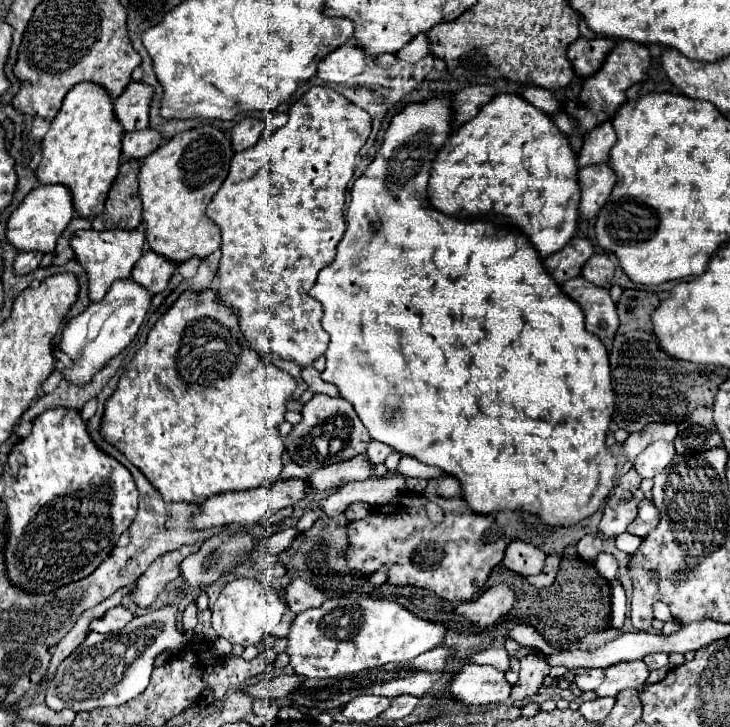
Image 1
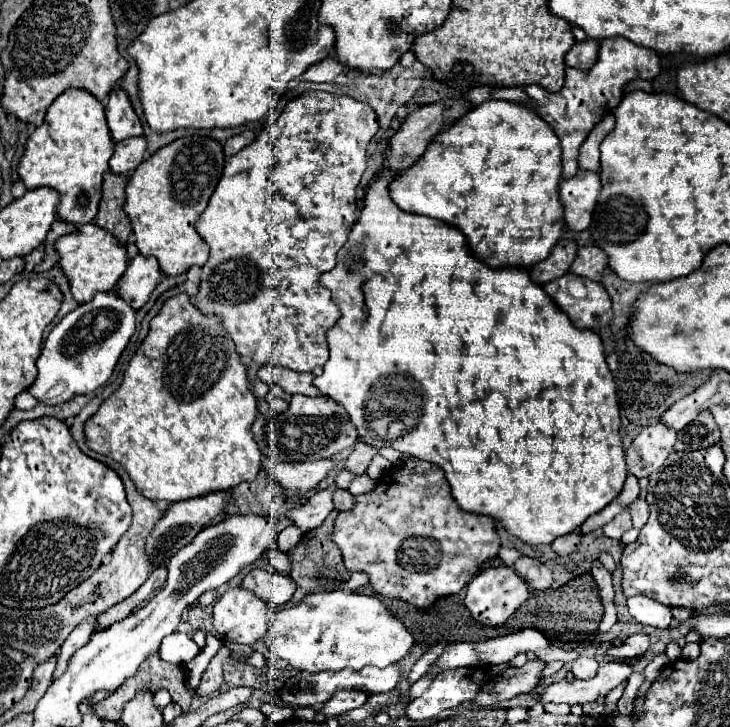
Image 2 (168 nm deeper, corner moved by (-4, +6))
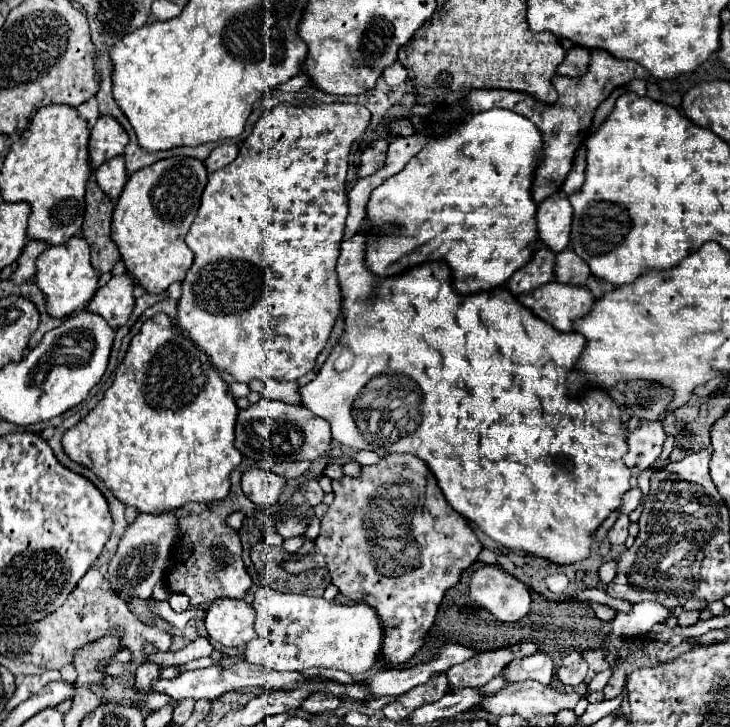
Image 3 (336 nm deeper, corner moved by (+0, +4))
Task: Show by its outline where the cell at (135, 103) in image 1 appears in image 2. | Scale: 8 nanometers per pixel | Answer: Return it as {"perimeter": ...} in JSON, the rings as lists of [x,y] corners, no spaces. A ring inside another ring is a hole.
{"perimeter":[[[120,88],[110,92],[110,102],[106,106],[106,120],[114,142],[142,134],[140,118],[136,116],[132,102],[128,102],[128,94],[124,94],[124,90]]]}

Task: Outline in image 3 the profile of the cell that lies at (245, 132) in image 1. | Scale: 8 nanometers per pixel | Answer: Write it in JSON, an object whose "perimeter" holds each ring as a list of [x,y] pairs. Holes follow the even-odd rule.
{"perimeter":[[[222,144],[210,152],[210,156],[204,160],[204,166],[208,168],[208,174],[212,174],[212,172],[228,166],[236,156],[238,156],[236,144]]]}

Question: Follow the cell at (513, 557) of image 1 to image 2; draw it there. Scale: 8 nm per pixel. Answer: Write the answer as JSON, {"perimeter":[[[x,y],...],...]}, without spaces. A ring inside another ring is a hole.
{"perimeter":[[[500,548],[500,552],[498,552],[498,558],[504,562],[504,564],[508,564],[508,566],[514,566],[514,562],[520,558],[520,556],[524,556],[518,548]]]}

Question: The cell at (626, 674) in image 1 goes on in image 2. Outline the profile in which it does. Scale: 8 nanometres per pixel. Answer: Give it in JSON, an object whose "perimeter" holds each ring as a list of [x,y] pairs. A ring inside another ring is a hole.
{"perimeter":[[[610,660],[604,662],[598,674],[590,680],[550,680],[540,686],[540,702],[566,702],[566,704],[584,704],[594,702],[606,696],[612,688],[626,682],[628,676],[634,672],[634,666],[626,660]]]}

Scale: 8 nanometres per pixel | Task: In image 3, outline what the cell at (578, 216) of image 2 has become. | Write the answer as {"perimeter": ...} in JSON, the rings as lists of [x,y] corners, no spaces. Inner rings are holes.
{"perimeter":[[[556,192],[538,204],[536,210],[538,222],[538,240],[552,252],[560,252],[568,246],[570,224],[572,224],[572,206],[564,192]]]}

